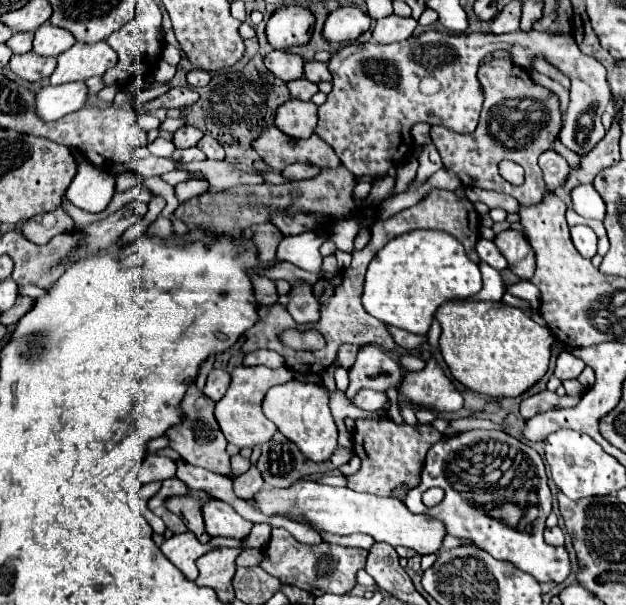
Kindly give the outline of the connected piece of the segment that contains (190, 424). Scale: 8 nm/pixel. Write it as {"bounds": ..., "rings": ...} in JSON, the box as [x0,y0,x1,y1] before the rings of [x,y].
{"bounds":[167,385,233,477],"rings":[[[191,385],[183,403],[181,403],[181,407],[185,411],[185,421],[181,421],[181,425],[175,425],[167,431],[169,447],[175,449],[183,457],[183,461],[187,461],[191,465],[197,465],[197,467],[203,467],[207,471],[219,473],[223,477],[233,477],[229,455],[225,451],[227,441],[225,441],[225,437],[223,437],[223,433],[221,433],[221,429],[215,421],[215,415],[213,415],[215,403],[211,399],[207,399],[195,385]]]}

